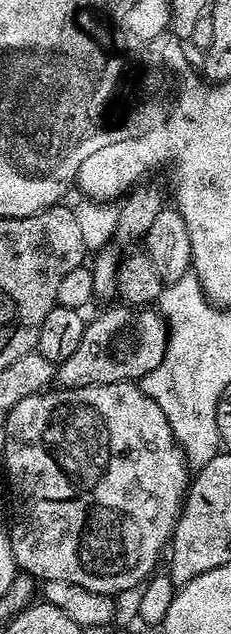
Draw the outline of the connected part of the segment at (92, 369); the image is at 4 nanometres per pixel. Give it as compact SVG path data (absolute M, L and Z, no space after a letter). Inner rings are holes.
M150 306L121 307L106 308L94 321L90 320L85 325L83 337L72 358L57 365L57 387L138 382L160 366L166 353L167 340L167 324L162 319L162 313Z

